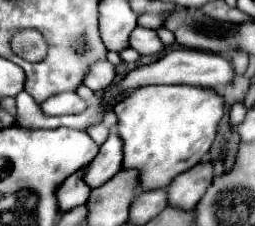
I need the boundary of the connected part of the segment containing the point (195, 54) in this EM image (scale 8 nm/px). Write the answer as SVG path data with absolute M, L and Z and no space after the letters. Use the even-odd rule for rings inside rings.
M173 49L167 55L163 55L159 61L151 63L151 65L143 65L139 69L133 69L131 73L127 73L127 77L123 81L119 81L117 85L113 85L111 89L107 89L103 93L103 99L113 97L117 91L123 89L135 89L135 87L143 87L143 85L211 85L211 87L223 87L233 79L233 67L231 63L217 55L217 53L209 53L209 51L199 51L199 49Z

